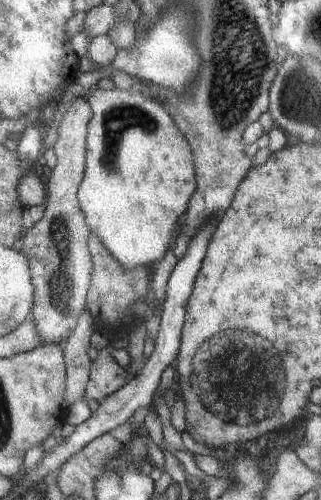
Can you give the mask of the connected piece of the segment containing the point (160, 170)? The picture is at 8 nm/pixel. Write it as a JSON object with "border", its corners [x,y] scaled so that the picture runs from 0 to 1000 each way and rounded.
{"border":[[[287,172],[277,178],[277,190],[265,192],[283,208],[283,216],[293,224],[290,236],[283,236],[274,248],[274,274],[271,274],[271,304],[268,304],[268,348],[262,350],[259,364],[246,372],[246,404],[255,410],[259,424],[268,426],[271,452],[280,456],[280,464],[308,472],[321,482],[321,492],[352,506],[352,512],[364,518],[364,524],[402,544],[402,540],[421,540],[421,536],[461,536],[467,542],[483,536],[483,530],[514,516],[520,500],[533,496],[533,480],[539,476],[539,464],[545,456],[564,448],[573,432],[583,428],[592,414],[592,400],[604,390],[614,374],[611,332],[604,330],[604,304],[592,282],[583,280],[570,268],[567,258],[542,242],[542,234],[520,224],[517,216],[477,194],[464,194],[433,180],[424,182],[421,174],[411,180],[377,180],[377,176],[358,176],[358,180],[330,182],[312,178],[305,172]]]}

